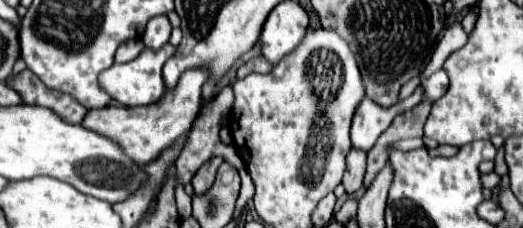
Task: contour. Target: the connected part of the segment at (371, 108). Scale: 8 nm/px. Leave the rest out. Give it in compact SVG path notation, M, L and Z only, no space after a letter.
M419 85L409 99L395 103L393 107L381 107L375 101L371 101L369 97L365 97L353 115L353 125L351 125L353 147L369 151L375 145L375 141L379 139L379 135L391 125L391 121L399 113L415 107L421 97L423 97L423 85Z

